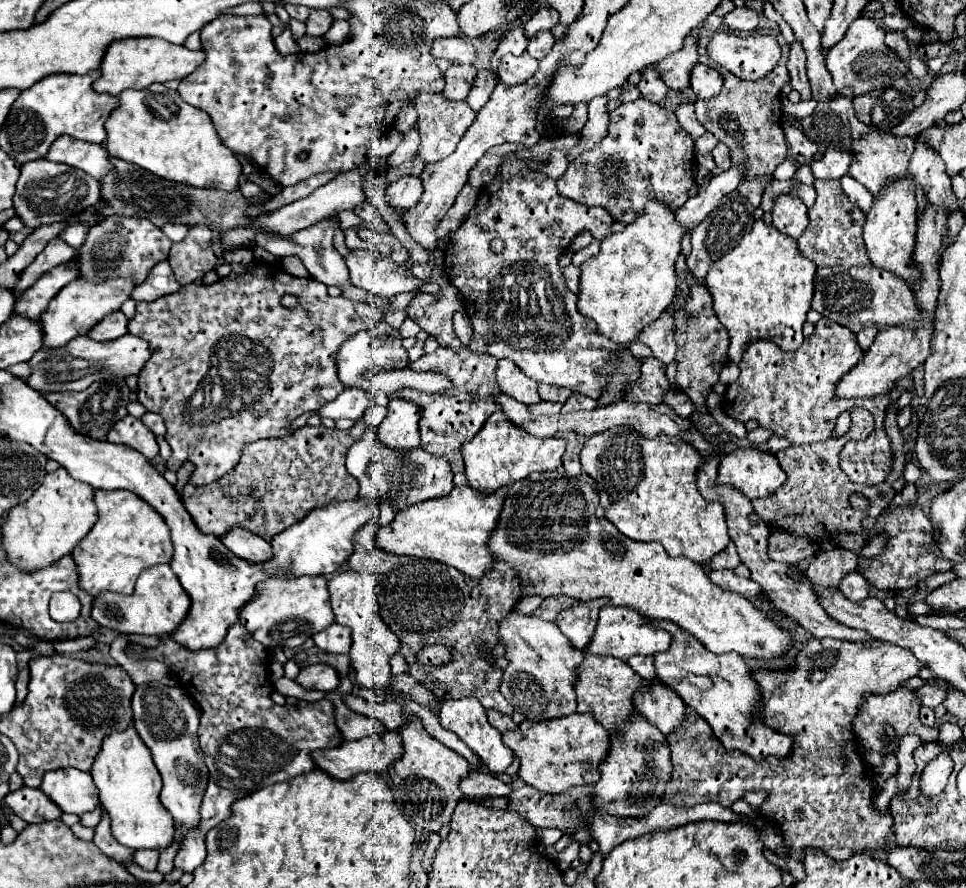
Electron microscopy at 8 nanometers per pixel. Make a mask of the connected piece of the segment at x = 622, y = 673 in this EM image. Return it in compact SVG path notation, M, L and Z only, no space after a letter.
M586 655L584 663L578 667L576 695L578 695L578 713L590 713L610 735L618 735L628 729L628 717L632 713L632 699L636 693L646 693L650 689L650 681L632 671L632 667L616 657L600 657Z

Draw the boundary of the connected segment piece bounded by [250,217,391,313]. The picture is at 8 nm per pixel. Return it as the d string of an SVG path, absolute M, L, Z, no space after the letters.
M326 217L326 219L318 221L316 225L312 225L310 229L302 229L302 231L290 235L290 237L270 237L270 235L266 233L266 237L258 237L258 241L254 241L254 245L250 245L250 247L252 247L252 249L260 247L260 249L264 249L264 251L268 251L268 253L272 253L272 255L276 255L276 257L296 255L296 257L302 259L302 263L306 265L306 269L310 271L310 275L312 275L316 281L320 281L320 283L324 283L324 285L340 285L340 287L344 289L344 293L342 293L344 297L348 297L348 299L352 299L352 301L366 301L366 299L368 299L374 307L378 307L378 309L385 313L391 304L391 300L381 298L378 295L370 295L370 293L366 293L366 291L356 289L354 285L350 285L346 263L344 263L342 255L340 255L340 253L334 249L334 245L332 245L334 231L338 229L338 225L340 225L340 221L338 221L336 217Z

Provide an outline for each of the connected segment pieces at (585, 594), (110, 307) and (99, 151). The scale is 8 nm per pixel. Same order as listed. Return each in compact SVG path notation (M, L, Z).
M562 467L556 469L556 471L550 471L550 473L532 473L530 477L526 477L526 481L516 481L514 485L510 485L508 495L506 495L506 501L504 501L504 507L502 507L502 511L500 511L500 517L498 517L498 523L496 523L496 527L494 527L494 531L492 531L490 541L488 541L488 551L492 553L492 557L494 557L496 561L504 561L504 563L510 565L510 569L514 569L516 577L520 579L522 595L524 595L524 597L526 597L526 595L540 595L542 599L548 599L548 597L566 595L566 597L576 599L576 601L592 601L592 599L596 599L596 597L610 597L610 599L612 599L612 605L630 607L630 609L638 611L638 613L640 613L642 617L646 617L646 619L666 619L666 621L676 623L678 627L682 627L682 629L686 629L688 633L692 633L692 635L694 635L702 645L706 645L706 649L710 649L712 653L730 653L730 651L734 651L734 653L738 653L738 655L742 655L742 657L770 659L770 657L782 655L782 653L788 649L792 637L790 637L786 631L782 631L774 621L770 621L770 617L768 617L764 611L756 609L756 607L752 605L750 599L744 599L744 597L738 595L738 593L730 593L730 591L726 591L726 589L720 589L718 585L714 585L714 583L710 581L710 577L708 577L706 569L702 569L702 565L698 565L698 563L694 563L694 561L690 561L690 559L686 559L686 557L676 557L676 559L672 559L672 557L666 555L666 551L664 551L662 545L658 545L658 543L640 543L640 541L628 539L628 537L622 535L610 521L598 519L598 517L596 517L596 507L598 507L598 493L596 493L594 485L588 483L588 481L582 481L582 479L578 479L578 477L568 477L568 475L564 473Z
M78 277L76 281L72 281L66 287L62 287L40 317L42 329L44 329L44 345L46 347L62 347L76 335L86 335L106 315L118 311L122 307L122 303L130 297L132 289L134 289L134 281L126 281L126 279L82 281L82 277Z
M66 135L58 137L52 143L46 159L66 163L70 167L78 167L98 181L106 177L106 173L110 173L110 157L100 143L94 145L94 143L78 141Z

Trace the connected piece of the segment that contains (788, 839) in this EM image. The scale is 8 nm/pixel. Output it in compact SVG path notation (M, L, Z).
M810 639L804 643L802 651L796 655L794 663L782 669L752 669L752 677L758 683L762 705L754 719L762 721L778 733L790 733L794 737L792 751L788 757L766 757L762 761L752 759L738 751L728 751L712 735L710 725L686 707L686 723L668 735L672 775L666 783L666 793L660 803L670 803L674 807L694 807L698 803L720 803L722 807L732 807L746 791L768 791L768 799L760 805L760 813L780 829L790 855L798 861L804 857L806 847L822 849L834 861L846 861L858 851L884 849L892 835L892 815L890 811L880 811L874 805L874 775L864 767L864 759L858 751L858 741L852 731L852 719L858 713L864 699L870 693L890 693L902 681L916 677L922 663L898 645L884 641L874 643L850 643L838 639Z

